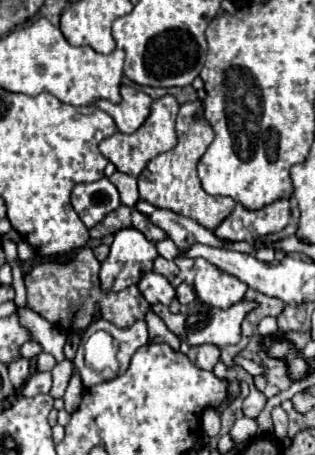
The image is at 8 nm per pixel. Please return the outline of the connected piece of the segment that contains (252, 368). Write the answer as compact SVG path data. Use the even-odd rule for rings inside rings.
M238 355L234 361L236 361L236 365L244 367L250 375L260 375L260 373L264 373L264 367L262 367L262 365L258 365L258 363L254 363L254 361L248 361L248 359L244 359L242 355Z

